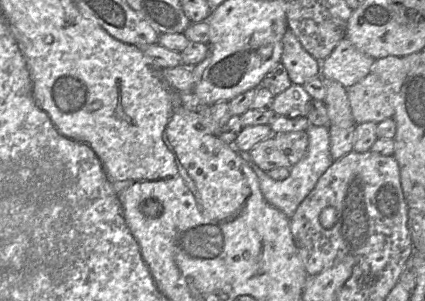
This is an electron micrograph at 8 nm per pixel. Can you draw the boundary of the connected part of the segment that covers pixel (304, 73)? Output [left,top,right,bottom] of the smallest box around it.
[281,27,320,85]

